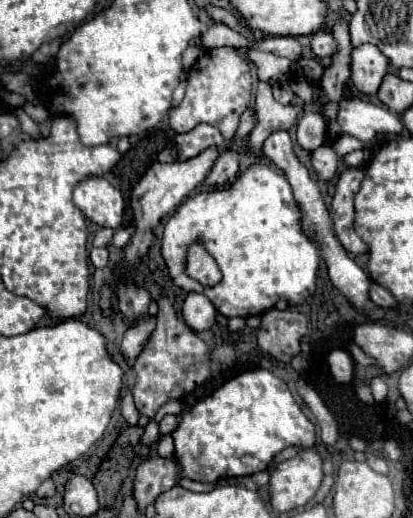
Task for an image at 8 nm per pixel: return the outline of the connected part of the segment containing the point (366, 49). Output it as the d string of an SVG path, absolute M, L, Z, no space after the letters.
M362 43L352 49L352 81L358 91L376 95L384 75L388 73L386 55L372 43Z

